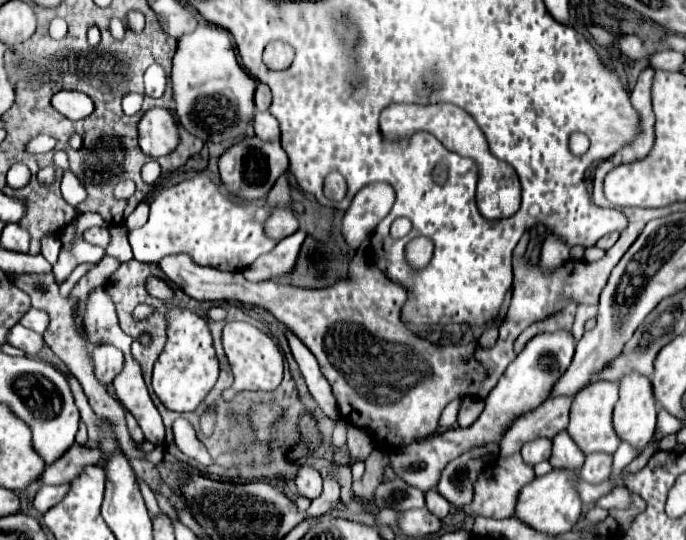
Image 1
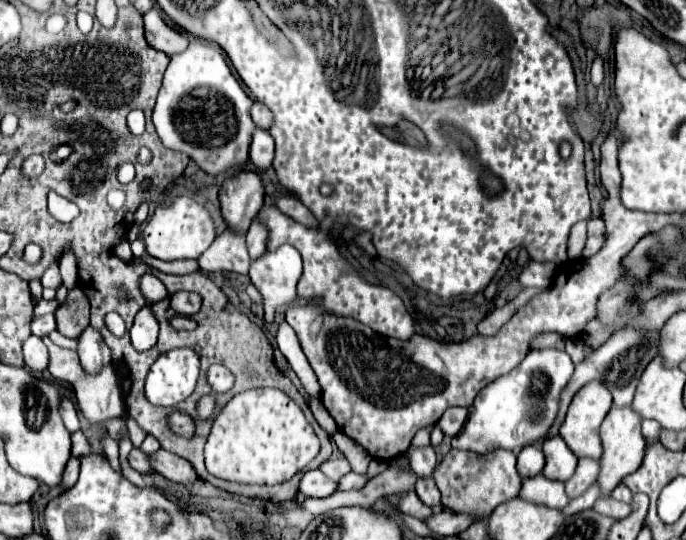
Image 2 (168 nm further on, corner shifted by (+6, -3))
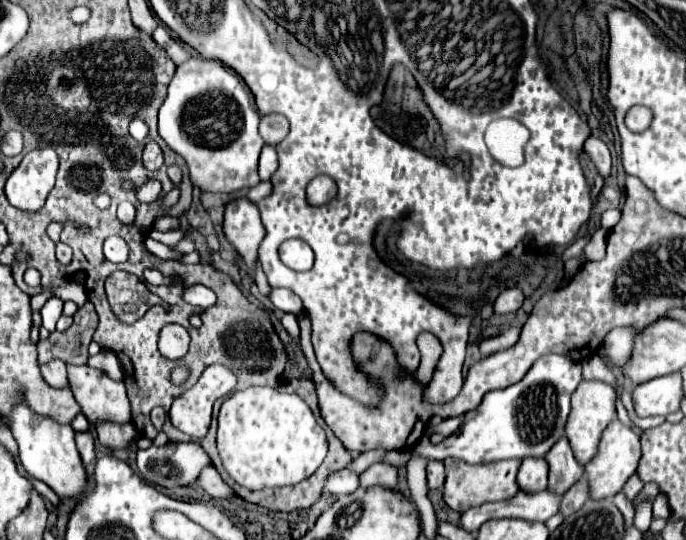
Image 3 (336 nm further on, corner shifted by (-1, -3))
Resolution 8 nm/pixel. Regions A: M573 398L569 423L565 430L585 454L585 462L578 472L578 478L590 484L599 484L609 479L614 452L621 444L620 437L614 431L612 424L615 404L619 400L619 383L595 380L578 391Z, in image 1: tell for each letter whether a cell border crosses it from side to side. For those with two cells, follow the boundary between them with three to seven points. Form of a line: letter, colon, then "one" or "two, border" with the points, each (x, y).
A: two, border (585, 455), (592, 452), (604, 452), (612, 455)

